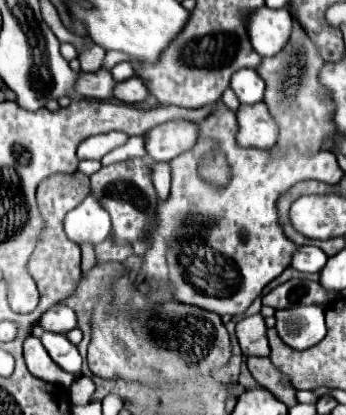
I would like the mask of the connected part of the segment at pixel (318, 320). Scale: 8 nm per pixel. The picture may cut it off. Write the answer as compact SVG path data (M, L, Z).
M297 306L275 312L279 338L295 350L311 348L325 338L325 310L321 306Z

